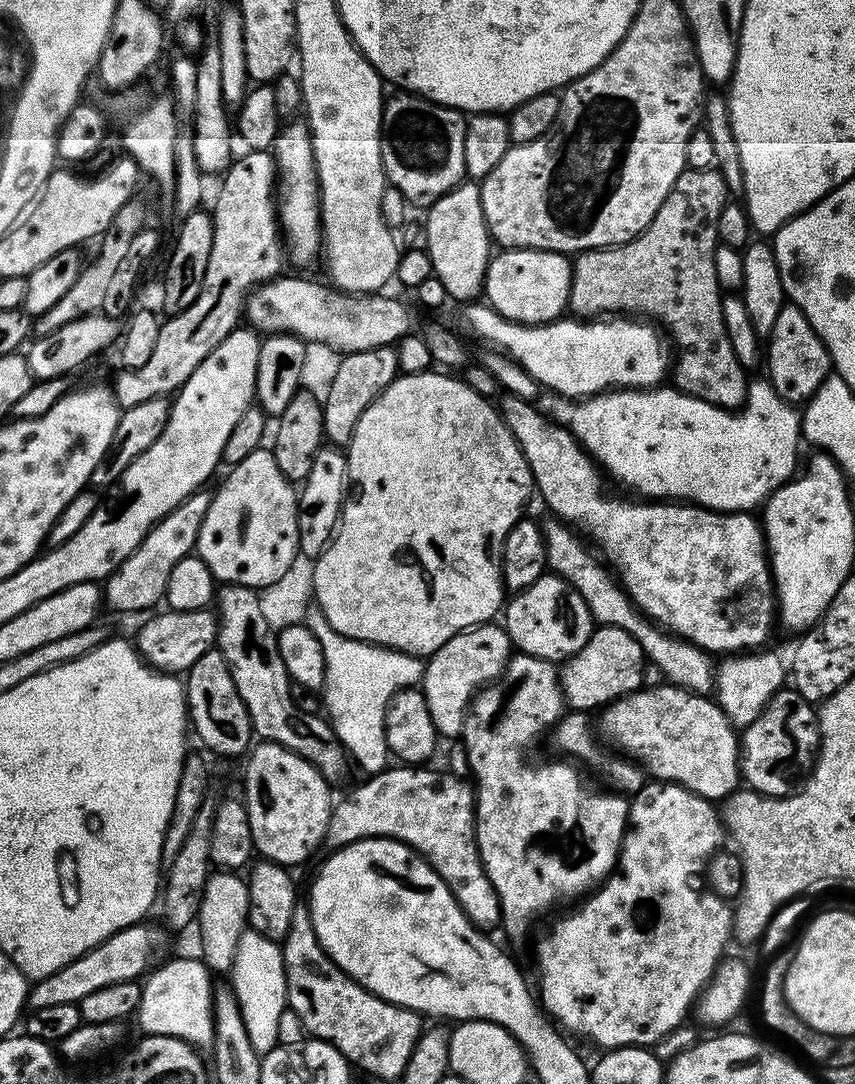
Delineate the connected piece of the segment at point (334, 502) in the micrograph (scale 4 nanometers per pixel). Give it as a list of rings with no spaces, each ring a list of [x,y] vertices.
[[[322,446],[314,458],[314,466],[310,474],[302,482],[298,492],[298,542],[300,556],[315,558],[324,553],[339,523],[340,510],[346,499],[346,473],[348,461],[339,447]]]

